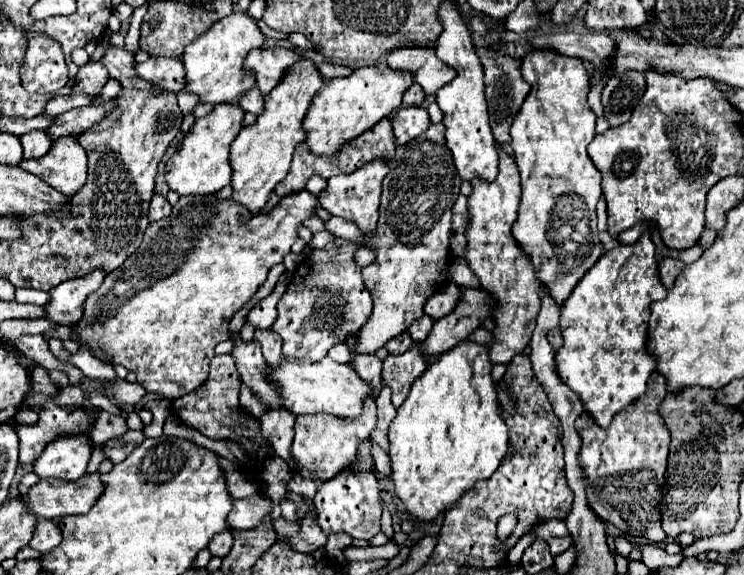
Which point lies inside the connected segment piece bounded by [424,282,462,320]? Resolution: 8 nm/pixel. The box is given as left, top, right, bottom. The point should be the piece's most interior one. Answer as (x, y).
(444, 301)

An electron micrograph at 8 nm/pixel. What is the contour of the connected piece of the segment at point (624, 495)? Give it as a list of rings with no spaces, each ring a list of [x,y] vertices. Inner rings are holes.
[[[654,372],[648,378],[648,392],[614,416],[608,430],[600,428],[588,412],[576,420],[576,430],[582,438],[578,462],[588,478],[588,502],[592,510],[620,528],[620,534],[636,544],[654,544],[666,538],[660,528],[660,512],[656,512],[662,498],[662,482],[666,472],[666,458],[670,450],[670,432],[660,416],[660,404],[666,390],[666,378]]]

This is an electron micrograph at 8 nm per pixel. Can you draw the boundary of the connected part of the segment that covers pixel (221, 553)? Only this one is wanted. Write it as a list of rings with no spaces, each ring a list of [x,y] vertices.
[[[222,532],[222,534],[218,534],[218,536],[212,538],[212,542],[208,544],[208,550],[212,552],[212,556],[224,558],[224,556],[228,556],[228,552],[232,548],[232,542],[234,542],[232,534],[230,532]]]

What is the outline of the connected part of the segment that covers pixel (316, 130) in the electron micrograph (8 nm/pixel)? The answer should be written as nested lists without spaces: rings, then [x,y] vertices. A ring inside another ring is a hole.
[[[380,62],[380,68],[378,64],[362,66],[346,78],[326,82],[314,96],[314,102],[304,118],[304,144],[308,144],[308,150],[316,156],[334,156],[348,140],[354,140],[376,122],[396,112],[402,104],[404,88],[412,86],[412,82],[414,78],[408,76],[408,72],[396,72],[388,68],[386,62]]]

